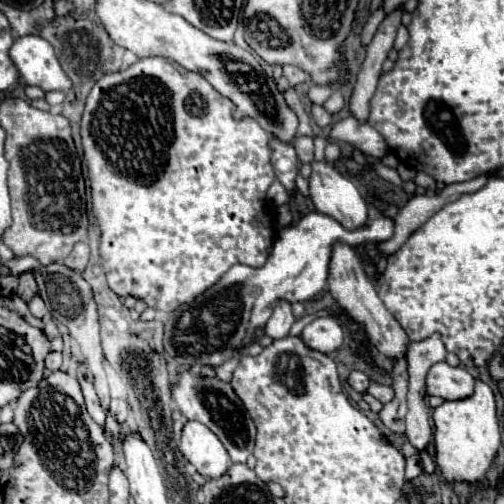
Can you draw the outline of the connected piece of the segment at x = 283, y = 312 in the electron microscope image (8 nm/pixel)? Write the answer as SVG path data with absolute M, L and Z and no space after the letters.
M281 301L265 325L265 335L269 335L271 339L283 339L289 335L293 323L295 317L291 315L291 305L287 301Z

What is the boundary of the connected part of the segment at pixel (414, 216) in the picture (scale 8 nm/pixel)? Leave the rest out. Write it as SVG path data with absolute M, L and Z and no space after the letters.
M479 175L471 181L465 181L465 183L453 183L453 185L447 185L439 195L413 195L405 205L403 209L399 211L399 215L395 217L395 231L393 231L393 237L389 241L383 241L379 243L379 249L385 251L387 255L395 253L405 241L407 237L419 229L435 211L439 211L445 203L451 203L451 201L457 201L463 193L475 193L479 191L485 183L489 181L489 175Z

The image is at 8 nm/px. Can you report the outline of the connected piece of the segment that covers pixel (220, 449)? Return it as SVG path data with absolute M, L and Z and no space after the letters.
M187 421L179 451L207 479L217 479L231 467L231 459L219 437L199 421Z

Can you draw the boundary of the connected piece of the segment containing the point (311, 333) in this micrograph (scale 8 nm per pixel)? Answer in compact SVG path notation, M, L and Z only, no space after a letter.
M319 317L319 319L311 321L303 329L301 337L311 349L321 351L321 353L333 353L343 343L343 329L341 329L337 319L333 319L333 317Z

